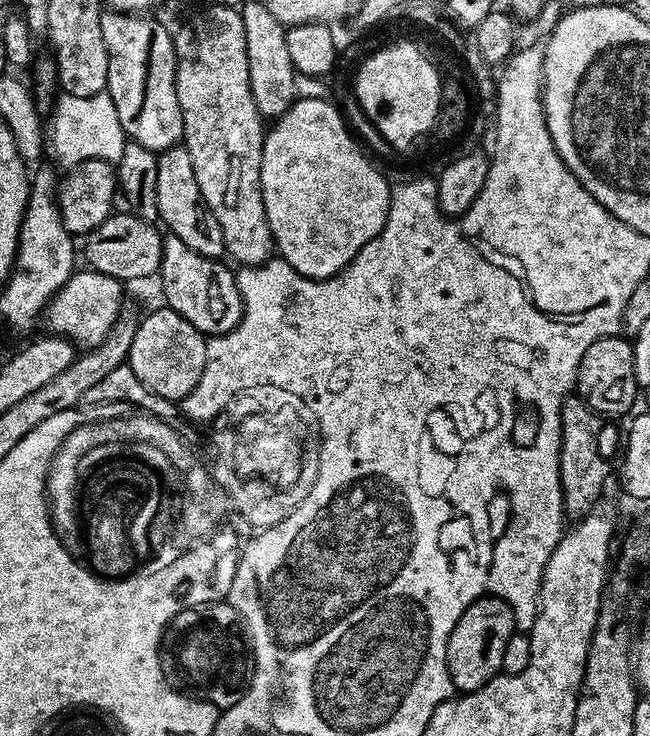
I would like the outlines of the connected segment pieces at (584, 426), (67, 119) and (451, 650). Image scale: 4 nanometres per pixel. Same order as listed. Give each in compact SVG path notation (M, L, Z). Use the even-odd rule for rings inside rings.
M569 394L564 397L564 404L560 407L560 485L564 499L564 515L569 521L581 520L601 503L600 494L604 490L604 483L608 480L608 464L600 453L600 431L605 421L600 413L594 411L579 395Z
M107 91L94 94L90 98L61 95L56 109L52 112L52 129L47 129L46 140L50 152L64 163L64 166L81 164L87 160L107 160L116 162L122 158L126 141L122 122L118 122L118 110Z
M479 596L458 618L448 636L446 662L450 670L453 689L463 694L473 692L490 682L502 672L502 650L517 631L516 616L512 607L499 596Z

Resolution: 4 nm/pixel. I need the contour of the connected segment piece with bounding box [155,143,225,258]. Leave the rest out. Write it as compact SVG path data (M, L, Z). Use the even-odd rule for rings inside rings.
M183 143L176 144L157 155L158 183L155 184L158 196L159 223L173 236L182 238L182 242L190 250L203 256L220 258L225 255L222 226L218 226L218 218L206 206L206 198L202 198L202 190L198 186L198 178L194 178L194 162L190 158L190 150Z

